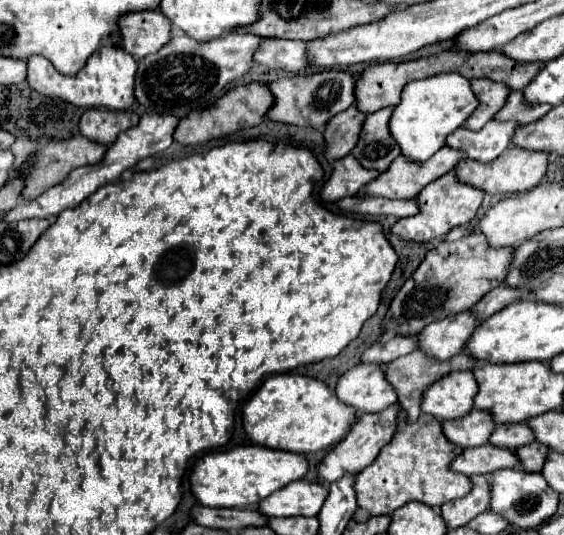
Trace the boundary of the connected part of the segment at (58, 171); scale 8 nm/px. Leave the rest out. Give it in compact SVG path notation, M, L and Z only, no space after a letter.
M83 135L79 137L71 137L65 141L51 141L49 145L41 147L39 151L35 151L35 167L31 171L25 173L25 189L23 189L23 199L35 199L37 195L45 193L47 189L59 185L61 181L67 179L67 175L77 169L77 167L85 167L85 165L95 165L103 159L107 147L101 143L95 143Z

